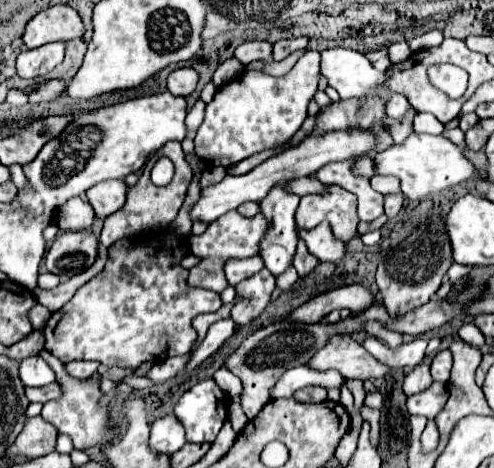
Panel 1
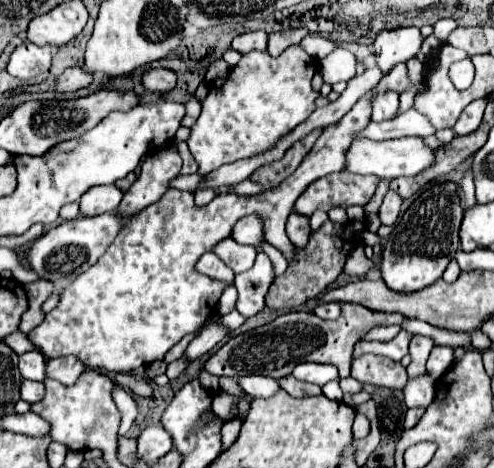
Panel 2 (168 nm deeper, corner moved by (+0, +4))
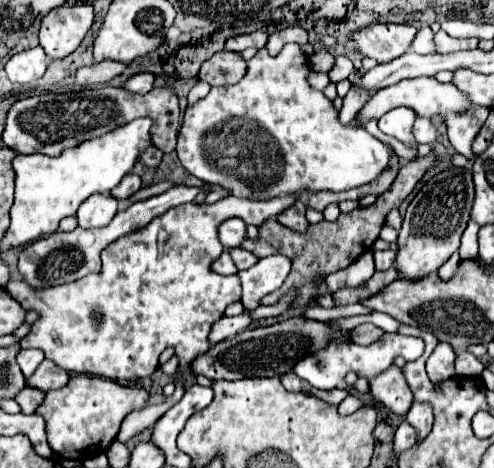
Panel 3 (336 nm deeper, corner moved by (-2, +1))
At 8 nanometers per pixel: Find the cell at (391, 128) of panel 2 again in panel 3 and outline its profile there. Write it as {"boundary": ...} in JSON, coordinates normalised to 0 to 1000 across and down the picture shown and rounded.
{"boundary":[[[844,252],[836,282],[840,282],[840,295],[848,308],[877,308],[893,286],[889,274],[864,252]]]}

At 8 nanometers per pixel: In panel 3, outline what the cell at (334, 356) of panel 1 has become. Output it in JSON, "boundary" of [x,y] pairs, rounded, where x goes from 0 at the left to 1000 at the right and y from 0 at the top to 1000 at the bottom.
{"boundary":[[[804,782],[783,786],[783,795],[775,795],[751,812],[751,842],[763,859],[771,859],[796,885],[816,889],[816,893],[824,889],[824,880],[836,863],[836,842],[824,825],[824,812],[820,812],[812,786],[804,786]]]}

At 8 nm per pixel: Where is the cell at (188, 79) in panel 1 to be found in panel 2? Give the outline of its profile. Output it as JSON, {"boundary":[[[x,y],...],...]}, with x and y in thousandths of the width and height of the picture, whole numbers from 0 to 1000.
{"boundary":[[[302,147],[289,160],[289,186],[298,194],[318,194],[318,199],[338,199],[354,190],[358,182],[358,156],[342,147]]]}

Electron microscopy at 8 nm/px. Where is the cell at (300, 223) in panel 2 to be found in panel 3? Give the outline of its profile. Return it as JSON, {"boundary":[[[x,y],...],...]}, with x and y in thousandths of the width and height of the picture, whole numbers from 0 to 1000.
{"boundary":[[[605,423],[593,440],[585,440],[585,449],[569,453],[569,457],[561,462],[561,470],[565,470],[573,483],[581,483],[581,487],[593,487],[593,491],[601,491],[601,496],[617,496],[621,483],[626,483],[619,466],[619,447],[617,432]]]}

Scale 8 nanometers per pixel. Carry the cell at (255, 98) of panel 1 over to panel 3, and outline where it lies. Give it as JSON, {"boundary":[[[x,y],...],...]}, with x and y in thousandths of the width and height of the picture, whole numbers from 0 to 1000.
{"boundary":[[[581,94],[561,120],[545,120],[540,103],[528,103],[500,132],[500,158],[488,175],[476,184],[427,188],[411,214],[383,222],[358,303],[358,329],[379,372],[419,393],[439,393],[480,423],[504,427],[545,427],[573,415],[650,406],[694,410],[763,380],[787,355],[791,325],[783,308],[767,303],[735,274],[690,265],[674,218],[621,179],[621,158],[626,137],[605,94]]]}

